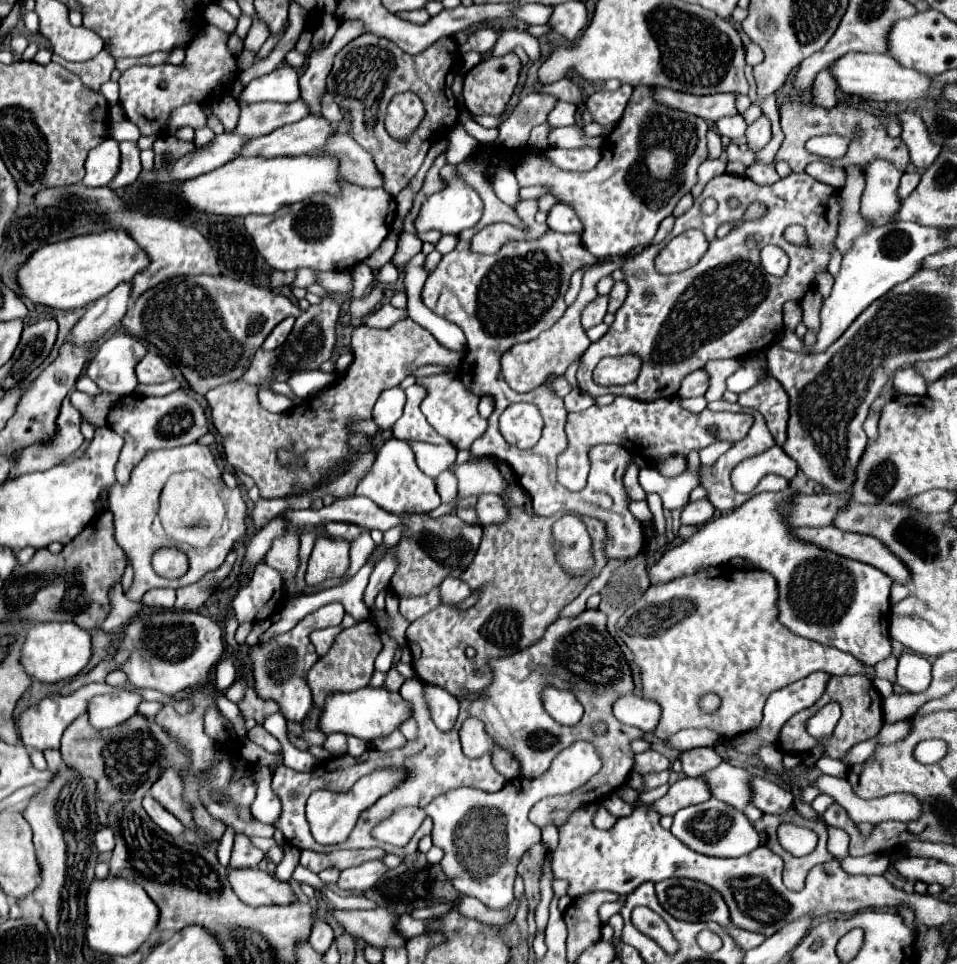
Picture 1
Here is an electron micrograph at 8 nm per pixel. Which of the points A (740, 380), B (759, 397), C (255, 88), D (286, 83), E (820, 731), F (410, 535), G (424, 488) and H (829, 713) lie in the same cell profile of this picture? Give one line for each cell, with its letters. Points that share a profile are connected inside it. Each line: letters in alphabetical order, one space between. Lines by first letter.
A
B
C D
E H
F
G

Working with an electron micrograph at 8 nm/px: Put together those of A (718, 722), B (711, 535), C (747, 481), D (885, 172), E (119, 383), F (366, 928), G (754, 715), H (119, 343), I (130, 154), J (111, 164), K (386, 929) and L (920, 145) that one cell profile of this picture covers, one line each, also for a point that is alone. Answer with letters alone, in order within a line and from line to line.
A G
B
C
D
E H
F K
I
J
L

